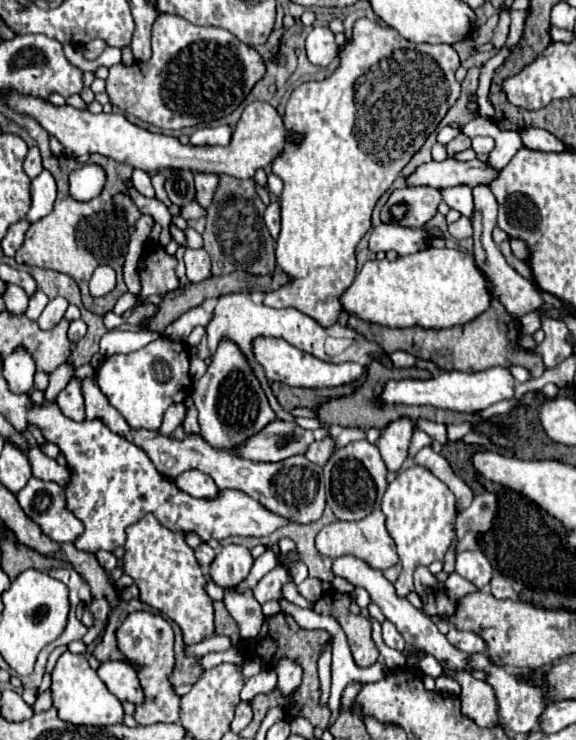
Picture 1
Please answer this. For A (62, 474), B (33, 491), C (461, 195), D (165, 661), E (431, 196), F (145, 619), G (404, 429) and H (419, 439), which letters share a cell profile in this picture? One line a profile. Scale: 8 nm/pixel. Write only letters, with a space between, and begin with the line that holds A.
A
B
C
D F
E
G
H

